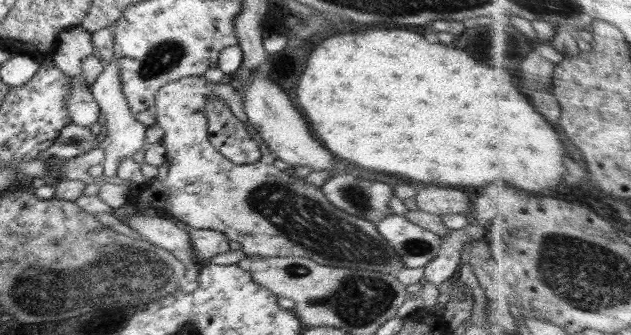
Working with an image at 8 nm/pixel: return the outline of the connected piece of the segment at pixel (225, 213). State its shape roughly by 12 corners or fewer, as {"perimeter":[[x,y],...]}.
{"perimeter":[[203,76],[155,94],[168,175],[131,202],[222,232],[247,256],[300,256],[393,275],[375,223],[321,187],[208,142]]}

